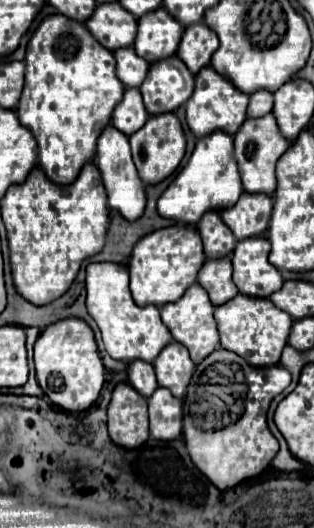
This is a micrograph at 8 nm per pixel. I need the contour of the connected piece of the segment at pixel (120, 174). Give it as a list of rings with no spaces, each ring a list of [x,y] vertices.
[[[106,126],[104,132],[98,138],[98,152],[96,152],[96,166],[102,174],[102,182],[106,186],[108,194],[108,204],[110,208],[118,210],[126,220],[136,220],[142,216],[144,206],[146,206],[146,196],[144,196],[144,182],[140,180],[136,166],[132,162],[130,154],[130,144],[128,136],[118,132],[114,126]]]

